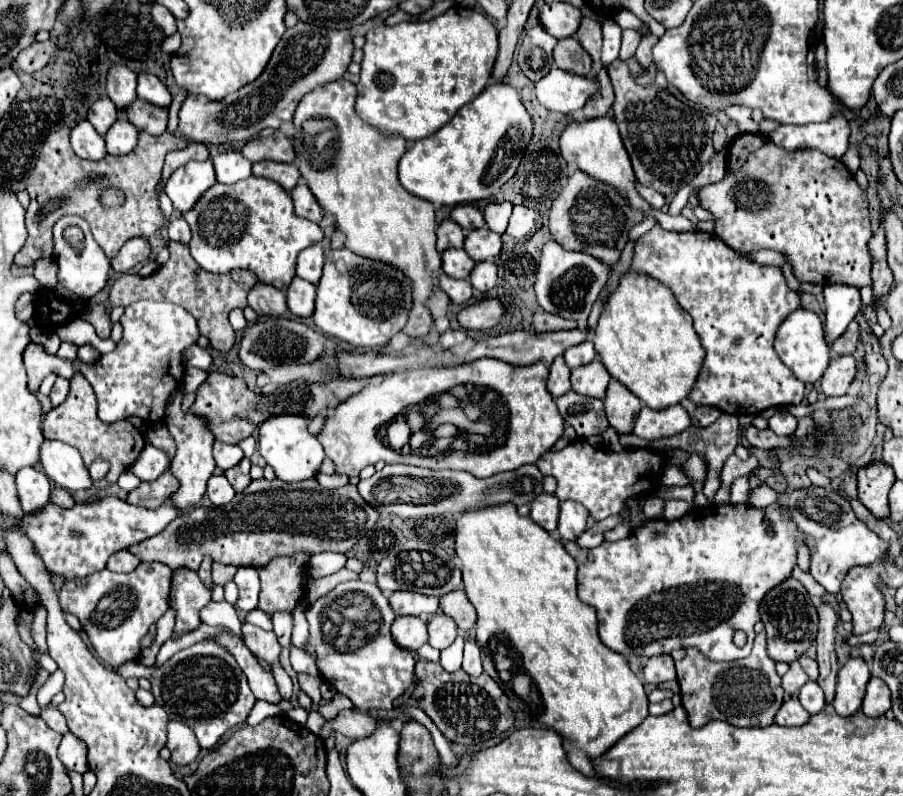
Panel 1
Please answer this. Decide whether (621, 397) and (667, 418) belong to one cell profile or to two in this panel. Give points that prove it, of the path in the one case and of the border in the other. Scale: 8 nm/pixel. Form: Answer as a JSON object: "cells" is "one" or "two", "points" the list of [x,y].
{"cells":"two","points":[[633,432],[633,426],[636,422],[636,415],[640,414],[640,411],[642,410],[643,406]]}

